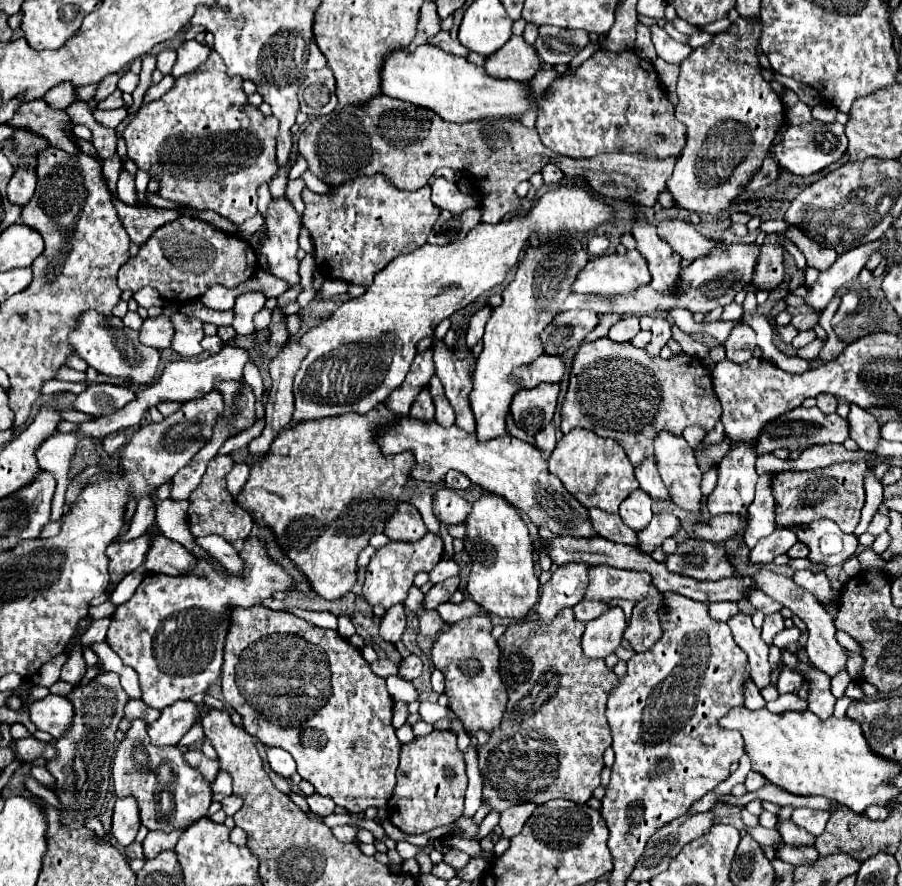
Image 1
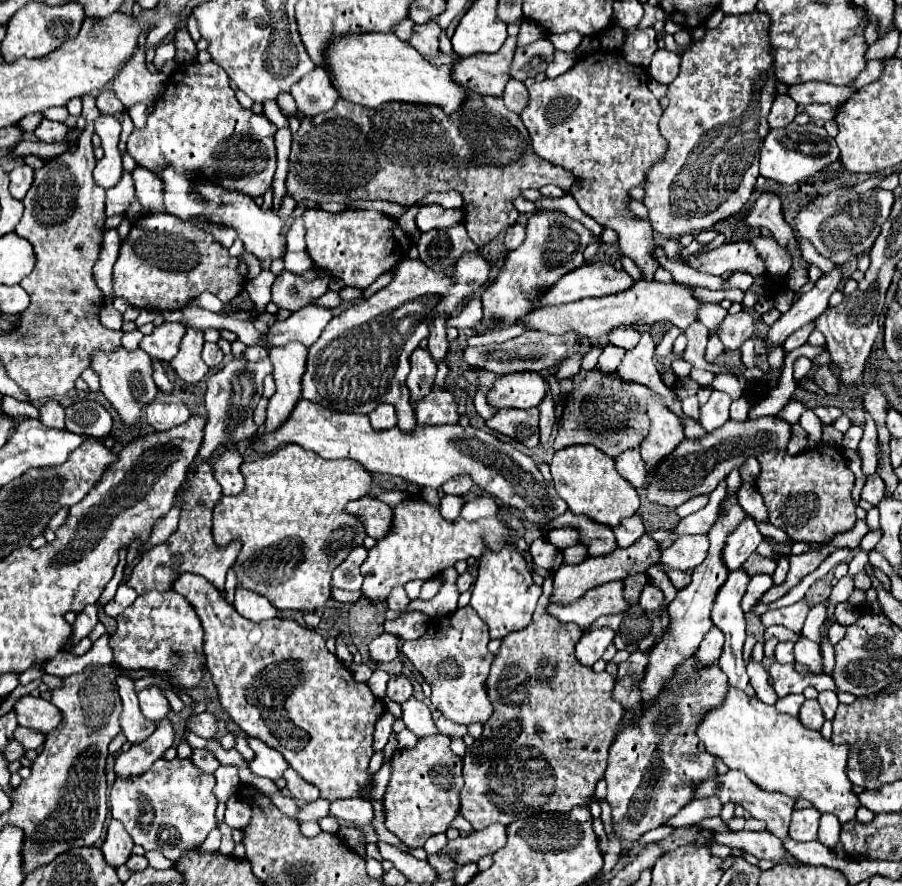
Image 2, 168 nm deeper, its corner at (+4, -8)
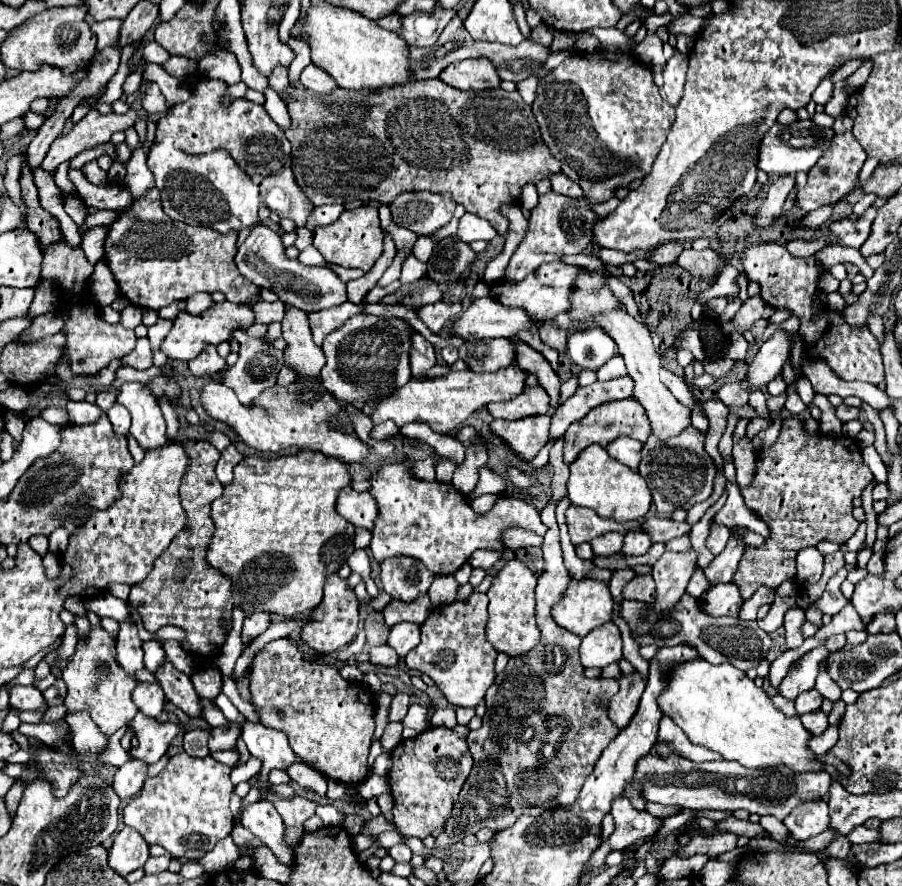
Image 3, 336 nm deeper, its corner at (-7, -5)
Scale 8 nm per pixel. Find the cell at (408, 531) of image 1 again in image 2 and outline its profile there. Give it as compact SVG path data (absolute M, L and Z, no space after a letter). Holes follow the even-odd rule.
M363 497L359 501L351 501L347 505L349 513L355 513L357 517L363 517L363 525L367 529L367 535L373 539L383 539L393 525L393 509L373 497Z

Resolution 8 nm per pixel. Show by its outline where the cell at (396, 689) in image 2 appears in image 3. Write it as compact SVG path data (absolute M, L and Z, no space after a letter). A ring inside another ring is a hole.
M396 694L392 698L390 710L388 710L388 720L390 722L400 722L408 712L408 704L410 704L410 696L408 694Z

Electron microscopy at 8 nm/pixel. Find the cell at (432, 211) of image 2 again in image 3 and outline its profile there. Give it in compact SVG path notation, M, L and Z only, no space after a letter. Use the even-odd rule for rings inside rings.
M408 192L398 194L388 208L396 226L408 228L418 236L430 236L452 220L456 202L450 194Z

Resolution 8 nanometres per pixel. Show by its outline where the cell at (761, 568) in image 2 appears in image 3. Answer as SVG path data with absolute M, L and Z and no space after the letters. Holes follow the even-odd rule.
M786 418L786 420L782 422L782 428L780 428L780 434L778 434L778 440L776 440L770 448L764 448L764 450L758 452L758 458L756 458L756 474L754 474L752 482L750 482L746 488L740 488L746 506L748 506L752 512L756 512L756 514L766 522L766 526L770 528L770 536L766 538L766 542L764 542L762 546L748 546L748 548L746 548L746 552L744 552L744 556L742 556L742 562L740 562L740 566L738 566L738 570L736 570L734 578L732 578L732 584L738 586L742 598L748 600L748 598L750 598L760 586L768 586L768 588L776 590L782 582L786 582L786 580L794 580L794 578L796 578L796 554L798 554L802 548L818 546L818 542L822 542L822 540L844 544L844 542L856 532L856 528L858 528L858 522L856 522L854 516L852 516L852 508L854 508L852 502L854 502L854 498L858 498L858 496L862 494L862 490L864 490L872 480L874 480L874 476L872 476L870 468L864 464L864 460L862 460L862 452L860 452L860 444L858 444L854 438L848 438L848 436L826 436L826 434L806 434L806 430L804 430L804 422L802 422L802 420L798 420L798 418Z

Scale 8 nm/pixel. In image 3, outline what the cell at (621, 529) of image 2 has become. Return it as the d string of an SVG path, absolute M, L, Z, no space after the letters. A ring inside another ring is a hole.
M628 532L624 536L622 552L628 554L628 556L642 556L642 554L648 552L650 546L652 546L652 542L644 532Z

